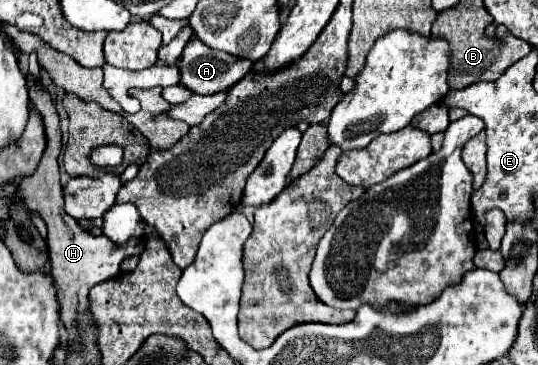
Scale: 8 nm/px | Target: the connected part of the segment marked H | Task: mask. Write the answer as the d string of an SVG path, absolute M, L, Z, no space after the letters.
M28 78L30 86L30 100L36 104L38 112L44 118L44 128L48 136L48 148L36 168L36 172L20 182L18 194L20 202L28 210L36 210L46 226L48 226L48 250L50 250L50 274L54 278L56 294L60 300L60 318L66 326L66 344L72 340L72 320L76 320L76 312L80 308L88 308L88 290L96 286L98 282L104 282L108 278L116 278L120 270L120 262L128 256L140 254L144 250L144 244L128 244L128 248L112 248L108 244L106 236L92 236L90 232L84 232L78 222L66 214L64 210L64 200L62 200L62 186L60 186L60 174L58 174L58 154L60 154L60 124L58 124L58 114L54 108L54 102L50 100L50 94L32 78Z

